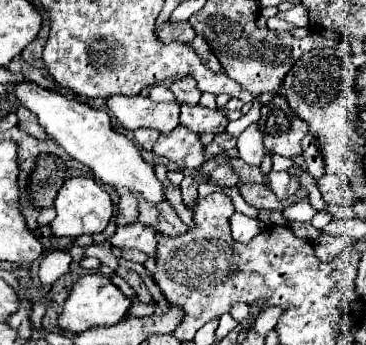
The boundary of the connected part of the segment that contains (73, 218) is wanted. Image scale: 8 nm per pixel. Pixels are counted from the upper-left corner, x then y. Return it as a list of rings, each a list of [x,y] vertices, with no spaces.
[[[75,177],[75,179],[67,179],[63,187],[59,189],[57,199],[55,199],[55,209],[57,209],[57,217],[51,223],[53,235],[57,237],[93,235],[93,233],[101,233],[107,227],[113,215],[113,201],[109,193],[95,179]]]

